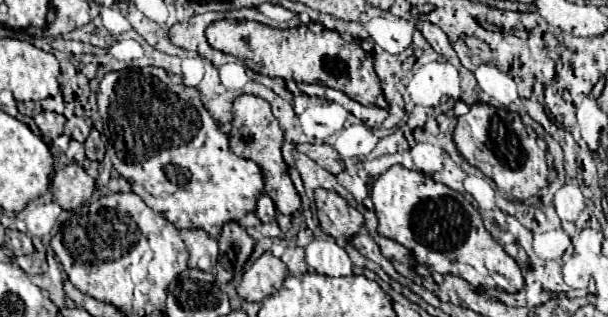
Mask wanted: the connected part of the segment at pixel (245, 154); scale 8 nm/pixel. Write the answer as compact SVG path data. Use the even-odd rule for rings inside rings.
M239 96L233 102L233 122L231 122L231 132L229 132L229 148L241 158L253 160L265 180L265 194L275 202L275 208L281 214L295 214L301 210L301 200L299 194L287 174L287 164L281 158L281 144L283 144L283 132L279 128L279 122L271 114L271 106L257 96Z

